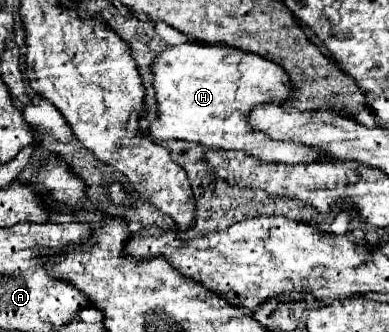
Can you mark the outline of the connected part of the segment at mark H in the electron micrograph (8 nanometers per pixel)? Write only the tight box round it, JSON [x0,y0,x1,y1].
[149,43,325,163]

